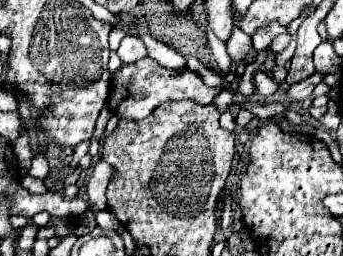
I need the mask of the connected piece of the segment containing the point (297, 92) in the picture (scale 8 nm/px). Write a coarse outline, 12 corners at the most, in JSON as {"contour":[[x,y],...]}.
{"contour":[[311,74],[297,86],[287,88],[287,100],[301,102],[311,96],[323,74]]}

